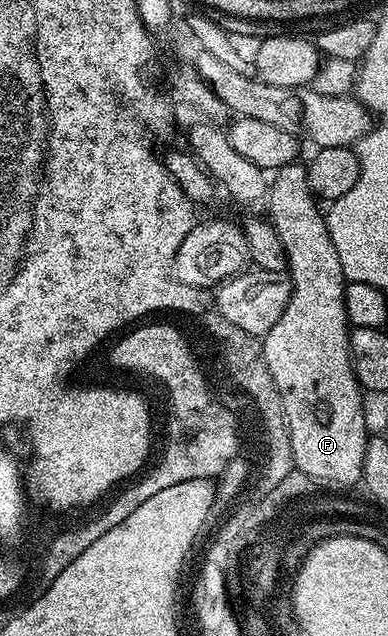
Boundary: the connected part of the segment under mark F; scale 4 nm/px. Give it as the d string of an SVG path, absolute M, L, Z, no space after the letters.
M304 164L285 165L272 174L269 183L267 219L275 227L275 231L279 231L279 240L283 242L283 251L287 251L287 263L289 264L287 272L293 284L293 290L291 291L291 299L287 303L287 307L283 307L283 315L279 315L279 319L273 323L271 331L266 333L263 338L262 355L266 359L267 370L269 370L271 377L275 381L275 387L278 388L283 403L283 411L285 412L287 423L290 425L291 448L296 472L298 474L306 473L307 476L314 477L317 481L330 481L333 485L353 485L361 481L363 459L365 458L367 443L371 433L370 430L365 430L365 405L361 402L363 390L357 381L357 376L353 370L353 360L349 354L351 326L345 310L345 286L347 282L343 275L343 267L339 267L339 254L335 251L335 243L331 243L331 235L325 222L325 213L317 204L319 204L319 201L313 189L309 186L309 171Z

